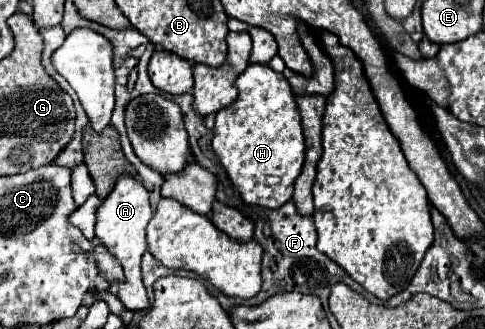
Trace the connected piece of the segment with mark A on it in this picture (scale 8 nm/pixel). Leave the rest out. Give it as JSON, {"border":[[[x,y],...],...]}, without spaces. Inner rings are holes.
{"border":[[[121,177],[111,191],[111,195],[99,205],[97,209],[97,225],[95,225],[95,235],[109,249],[109,253],[121,263],[123,273],[125,273],[125,285],[117,287],[117,297],[123,303],[125,309],[129,311],[143,311],[149,307],[149,297],[141,281],[141,257],[147,251],[147,241],[145,241],[145,227],[149,219],[153,217],[151,205],[149,205],[149,193],[143,187],[143,183],[135,177]]]}

